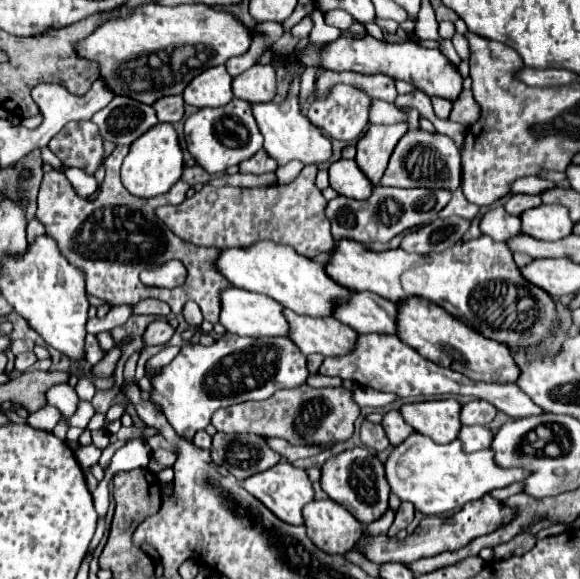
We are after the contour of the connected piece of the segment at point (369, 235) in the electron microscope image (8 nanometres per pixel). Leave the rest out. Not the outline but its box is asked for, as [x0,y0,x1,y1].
[326,187,452,243]

